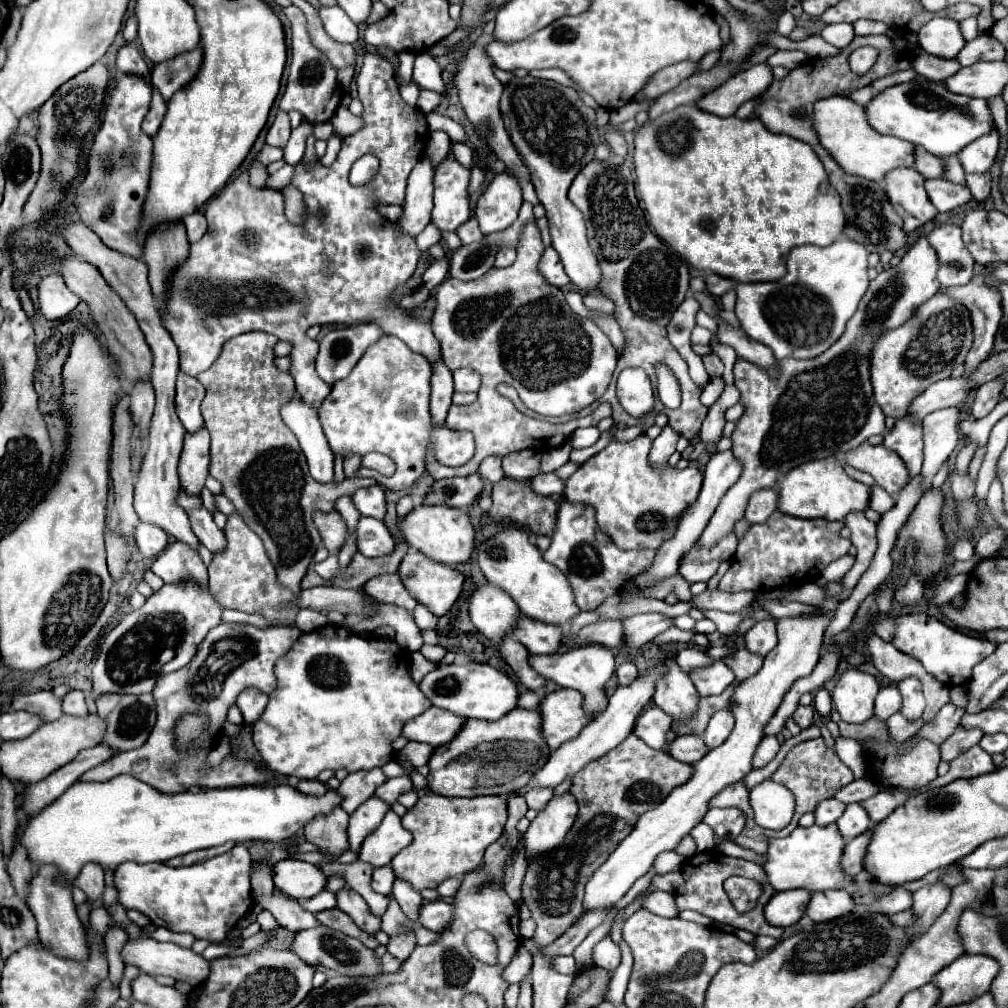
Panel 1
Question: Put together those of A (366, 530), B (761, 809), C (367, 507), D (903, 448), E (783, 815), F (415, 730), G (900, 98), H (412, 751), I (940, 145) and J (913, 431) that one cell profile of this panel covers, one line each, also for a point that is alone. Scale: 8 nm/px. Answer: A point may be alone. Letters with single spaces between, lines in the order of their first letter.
A
B E
C
D J
F
G I
H

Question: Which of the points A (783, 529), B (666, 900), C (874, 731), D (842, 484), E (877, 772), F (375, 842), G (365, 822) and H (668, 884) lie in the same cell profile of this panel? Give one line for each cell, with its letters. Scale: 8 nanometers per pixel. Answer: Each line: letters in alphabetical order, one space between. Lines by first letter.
A
B
C E
D
F
G
H

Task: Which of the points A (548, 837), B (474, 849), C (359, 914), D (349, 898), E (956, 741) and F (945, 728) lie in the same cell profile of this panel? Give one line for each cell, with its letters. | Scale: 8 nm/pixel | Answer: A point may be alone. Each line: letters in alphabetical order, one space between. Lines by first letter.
A
B
C D
E
F

